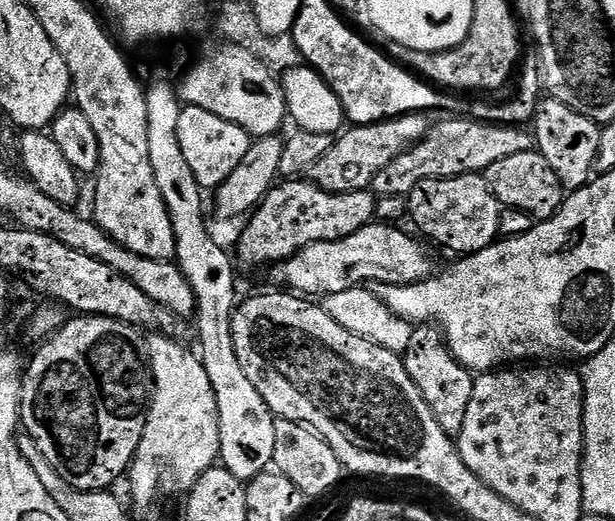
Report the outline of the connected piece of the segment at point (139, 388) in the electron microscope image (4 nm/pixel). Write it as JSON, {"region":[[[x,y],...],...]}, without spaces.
{"region":[[[75,315],[70,319],[64,320],[63,326],[55,330],[42,342],[43,345],[35,353],[35,358],[30,358],[29,364],[26,366],[23,375],[23,398],[21,399],[21,407],[19,415],[21,418],[22,428],[25,433],[31,436],[37,445],[38,450],[45,455],[45,459],[49,461],[49,465],[57,471],[66,483],[81,490],[82,492],[97,492],[99,490],[110,490],[111,484],[118,479],[119,476],[126,474],[130,470],[137,447],[141,443],[141,435],[145,431],[145,423],[147,422],[147,410],[151,403],[151,391],[153,388],[153,378],[151,376],[151,367],[145,356],[145,337],[136,326],[126,325],[117,319],[109,319],[108,317],[89,317],[86,315]]]}

